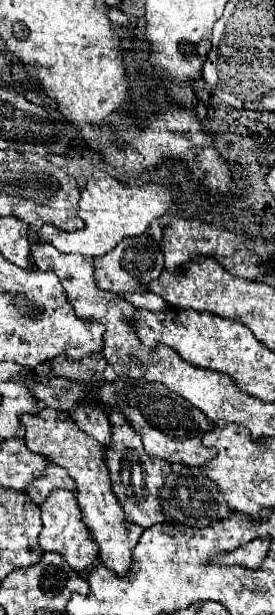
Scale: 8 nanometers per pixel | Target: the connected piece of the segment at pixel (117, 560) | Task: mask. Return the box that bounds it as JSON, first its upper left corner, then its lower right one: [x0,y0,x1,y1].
[21,408,145,576]

